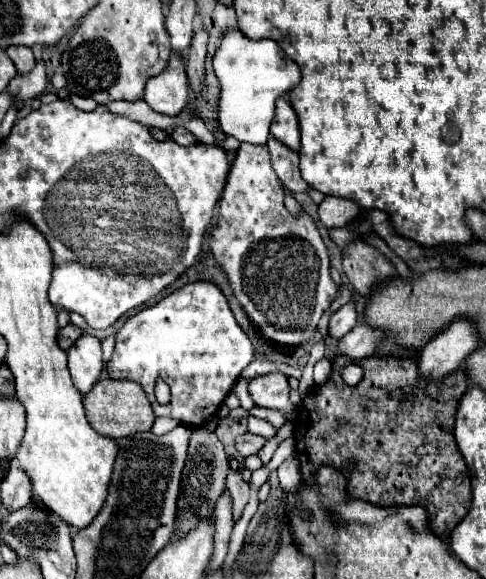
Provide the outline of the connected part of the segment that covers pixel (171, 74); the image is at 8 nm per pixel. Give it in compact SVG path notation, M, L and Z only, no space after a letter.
M176 51L170 53L168 65L156 77L146 81L144 101L162 115L178 115L188 101L188 79L184 59Z

